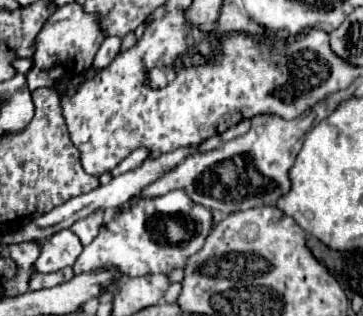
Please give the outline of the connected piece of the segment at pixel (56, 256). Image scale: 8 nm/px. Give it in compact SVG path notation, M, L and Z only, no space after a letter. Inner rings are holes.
M61 230L47 238L41 246L41 256L35 262L37 274L53 274L59 272L63 266L71 266L77 256L81 254L83 244L71 230Z

